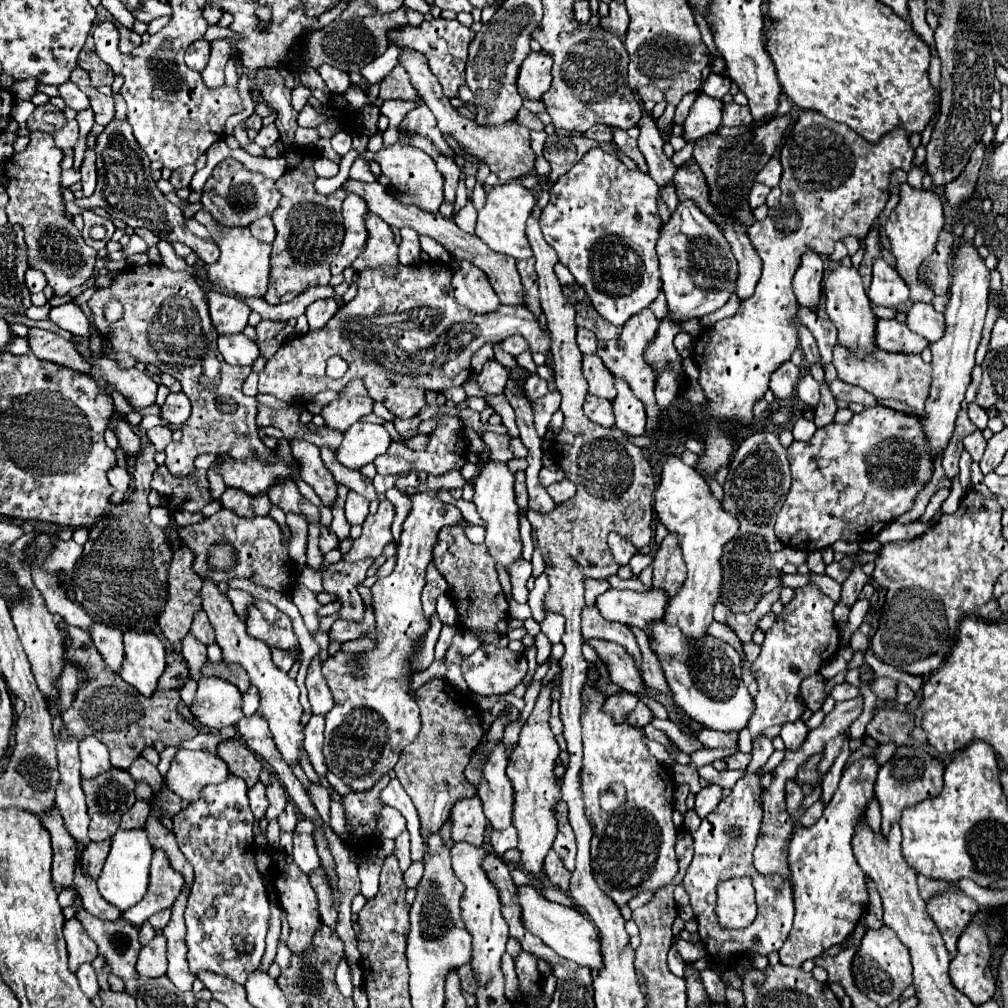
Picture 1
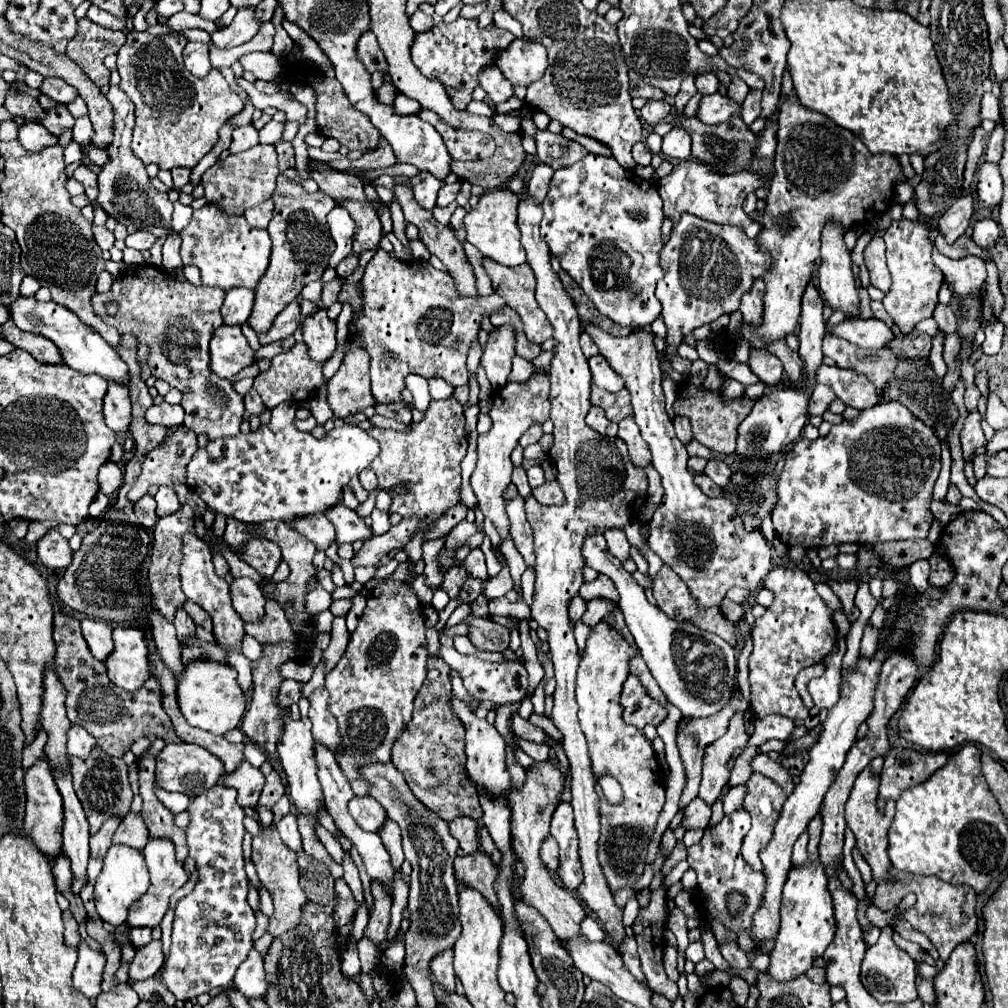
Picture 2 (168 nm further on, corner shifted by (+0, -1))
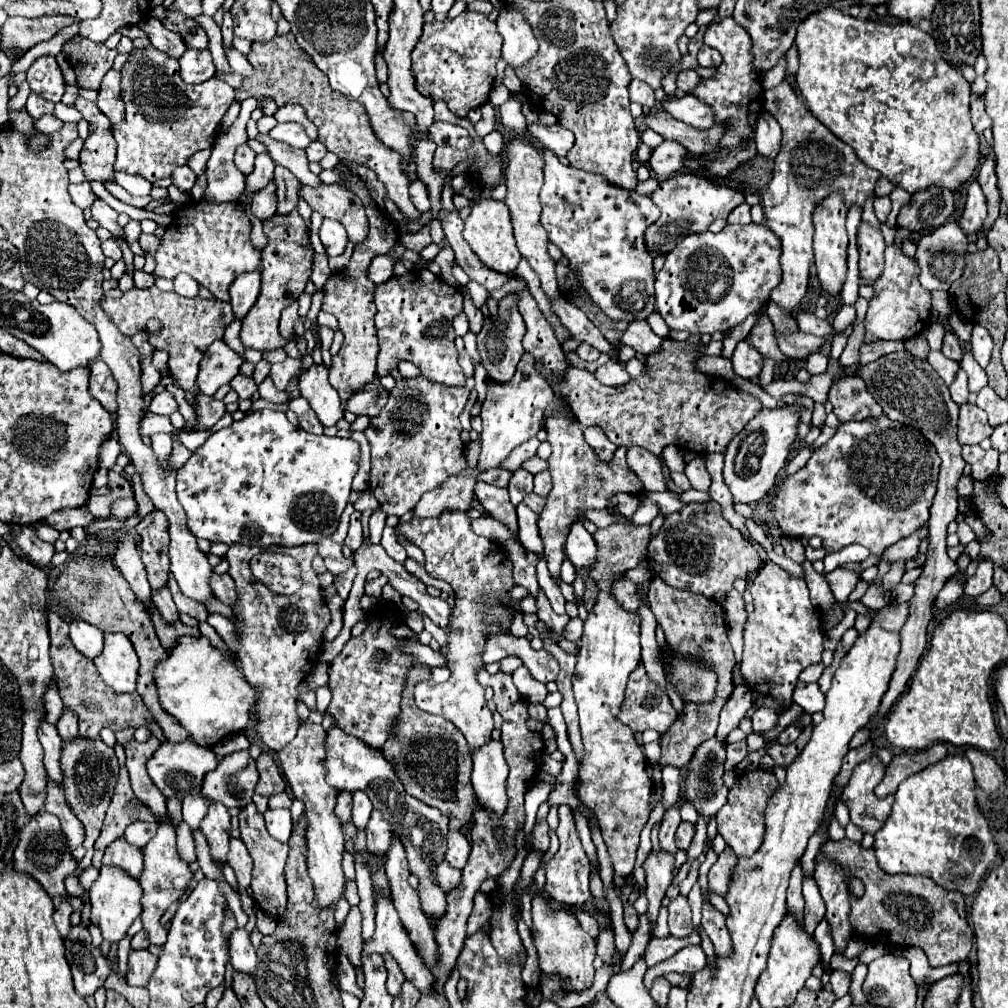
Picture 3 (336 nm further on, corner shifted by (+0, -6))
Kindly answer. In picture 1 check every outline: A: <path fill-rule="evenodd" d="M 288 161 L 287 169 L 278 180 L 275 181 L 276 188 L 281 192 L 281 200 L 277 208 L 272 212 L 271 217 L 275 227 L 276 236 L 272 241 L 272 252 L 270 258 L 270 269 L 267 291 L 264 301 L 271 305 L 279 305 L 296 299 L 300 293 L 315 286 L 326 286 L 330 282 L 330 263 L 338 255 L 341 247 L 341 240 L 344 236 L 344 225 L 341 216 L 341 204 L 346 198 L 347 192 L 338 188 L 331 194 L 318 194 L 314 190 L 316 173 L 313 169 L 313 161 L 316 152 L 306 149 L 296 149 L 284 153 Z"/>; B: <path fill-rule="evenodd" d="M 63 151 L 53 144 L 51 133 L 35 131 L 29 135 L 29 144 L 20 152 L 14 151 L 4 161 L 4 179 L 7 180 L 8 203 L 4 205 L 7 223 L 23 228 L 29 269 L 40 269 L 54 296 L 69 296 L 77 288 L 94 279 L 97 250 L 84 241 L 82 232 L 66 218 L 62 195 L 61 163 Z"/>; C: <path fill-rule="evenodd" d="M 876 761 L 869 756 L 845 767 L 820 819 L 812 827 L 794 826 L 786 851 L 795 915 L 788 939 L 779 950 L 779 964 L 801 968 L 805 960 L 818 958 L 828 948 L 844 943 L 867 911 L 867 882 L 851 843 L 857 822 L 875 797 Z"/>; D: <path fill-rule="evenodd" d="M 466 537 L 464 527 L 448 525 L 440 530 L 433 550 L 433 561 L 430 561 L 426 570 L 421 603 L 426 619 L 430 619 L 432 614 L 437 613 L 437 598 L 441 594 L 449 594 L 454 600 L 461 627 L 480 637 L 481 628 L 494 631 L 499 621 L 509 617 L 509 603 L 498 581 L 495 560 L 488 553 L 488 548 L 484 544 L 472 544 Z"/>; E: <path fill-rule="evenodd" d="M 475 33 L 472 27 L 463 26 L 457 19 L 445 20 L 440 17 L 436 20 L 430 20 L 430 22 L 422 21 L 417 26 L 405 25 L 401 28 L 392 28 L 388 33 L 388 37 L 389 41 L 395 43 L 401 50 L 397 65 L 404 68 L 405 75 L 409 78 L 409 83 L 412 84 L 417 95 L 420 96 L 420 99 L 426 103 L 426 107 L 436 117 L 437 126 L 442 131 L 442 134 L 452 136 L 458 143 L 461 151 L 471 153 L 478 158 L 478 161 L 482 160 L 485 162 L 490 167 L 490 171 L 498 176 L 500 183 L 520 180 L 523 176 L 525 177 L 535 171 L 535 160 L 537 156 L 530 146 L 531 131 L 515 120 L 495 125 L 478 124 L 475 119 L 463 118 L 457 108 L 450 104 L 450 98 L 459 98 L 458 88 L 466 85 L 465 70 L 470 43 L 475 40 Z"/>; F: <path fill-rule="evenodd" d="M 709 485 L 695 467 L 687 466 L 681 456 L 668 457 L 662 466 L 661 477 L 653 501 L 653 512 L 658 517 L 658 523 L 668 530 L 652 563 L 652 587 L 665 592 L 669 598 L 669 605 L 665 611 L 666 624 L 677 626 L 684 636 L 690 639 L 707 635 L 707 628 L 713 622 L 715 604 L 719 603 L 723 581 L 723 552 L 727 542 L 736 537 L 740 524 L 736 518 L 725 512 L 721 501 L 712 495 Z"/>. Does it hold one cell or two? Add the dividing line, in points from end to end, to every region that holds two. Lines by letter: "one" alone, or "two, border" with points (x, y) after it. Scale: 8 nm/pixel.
A: one
B: one
C: one
D: two, border (433, 561), (432, 563), (437, 571), (445, 580), (447, 593)
E: two, border (396, 44), (416, 49), (424, 57), (440, 89), (449, 98)
F: two, border (668, 533), (672, 533), (675, 536), (686, 568), (686, 578), (683, 584), (669, 599)

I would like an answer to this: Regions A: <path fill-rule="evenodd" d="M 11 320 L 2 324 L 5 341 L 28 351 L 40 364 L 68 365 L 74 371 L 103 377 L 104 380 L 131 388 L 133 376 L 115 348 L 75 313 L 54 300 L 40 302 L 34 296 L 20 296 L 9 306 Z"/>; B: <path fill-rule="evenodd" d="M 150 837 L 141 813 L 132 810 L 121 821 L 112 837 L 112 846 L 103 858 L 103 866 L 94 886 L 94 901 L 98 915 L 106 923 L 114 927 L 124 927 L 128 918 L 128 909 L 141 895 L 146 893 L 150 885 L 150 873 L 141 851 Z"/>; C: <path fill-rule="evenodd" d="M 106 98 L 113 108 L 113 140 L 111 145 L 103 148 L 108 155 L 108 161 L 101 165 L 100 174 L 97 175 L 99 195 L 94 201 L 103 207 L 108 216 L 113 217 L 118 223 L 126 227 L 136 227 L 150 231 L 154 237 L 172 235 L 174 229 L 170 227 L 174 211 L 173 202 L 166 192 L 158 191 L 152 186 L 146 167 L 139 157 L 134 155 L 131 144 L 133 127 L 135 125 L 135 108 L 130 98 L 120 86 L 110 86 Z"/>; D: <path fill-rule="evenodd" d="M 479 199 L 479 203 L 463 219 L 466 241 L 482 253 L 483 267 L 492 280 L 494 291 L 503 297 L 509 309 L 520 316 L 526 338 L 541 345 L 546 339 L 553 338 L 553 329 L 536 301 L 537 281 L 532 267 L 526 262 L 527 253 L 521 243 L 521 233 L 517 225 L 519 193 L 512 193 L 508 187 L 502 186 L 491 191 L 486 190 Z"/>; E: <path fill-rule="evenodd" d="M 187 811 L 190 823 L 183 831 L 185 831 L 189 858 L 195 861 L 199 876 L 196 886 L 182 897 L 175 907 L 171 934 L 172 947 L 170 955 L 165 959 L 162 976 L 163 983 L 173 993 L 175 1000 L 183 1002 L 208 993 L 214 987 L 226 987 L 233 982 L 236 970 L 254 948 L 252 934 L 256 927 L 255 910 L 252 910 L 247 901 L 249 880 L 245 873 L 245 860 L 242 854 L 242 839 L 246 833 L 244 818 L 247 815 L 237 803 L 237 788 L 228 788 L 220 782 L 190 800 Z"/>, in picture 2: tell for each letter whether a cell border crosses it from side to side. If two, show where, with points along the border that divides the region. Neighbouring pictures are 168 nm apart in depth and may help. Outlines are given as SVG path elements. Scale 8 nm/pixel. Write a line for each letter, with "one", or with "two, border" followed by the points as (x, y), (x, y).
A: two, border (11, 319), (17, 327), (25, 331), (39, 332), (46, 336), (59, 350), (63, 363)
B: two, border (113, 844), (127, 844), (140, 852)
C: one
D: two, border (484, 258), (491, 258), (508, 266), (525, 262)
E: one

